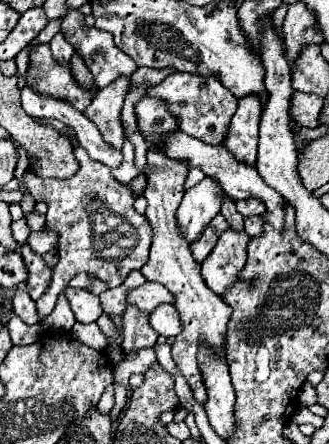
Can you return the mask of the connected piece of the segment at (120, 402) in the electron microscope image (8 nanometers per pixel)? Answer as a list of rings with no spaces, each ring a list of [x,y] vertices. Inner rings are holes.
[[[114,383],[114,387],[116,387],[116,403],[114,403],[114,407],[112,407],[112,411],[108,413],[112,421],[116,421],[116,419],[120,417],[120,413],[122,413],[122,409],[124,409],[124,407],[126,407],[126,403],[128,403],[128,389],[124,389],[124,387],[120,387],[120,385],[116,385],[116,383]]]

